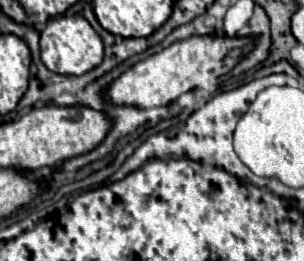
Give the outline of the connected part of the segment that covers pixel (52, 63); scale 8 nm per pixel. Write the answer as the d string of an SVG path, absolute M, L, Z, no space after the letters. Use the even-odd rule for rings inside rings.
M55 17L41 31L41 59L45 67L55 73L83 75L103 61L103 41L85 17Z

